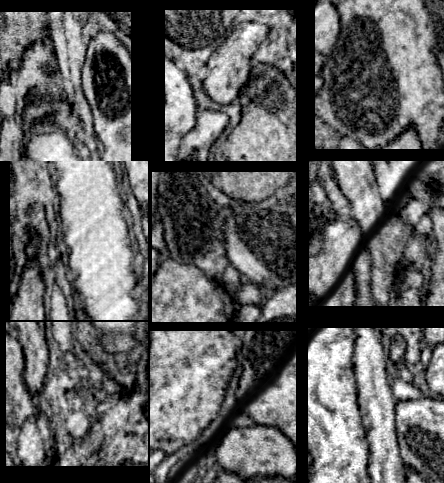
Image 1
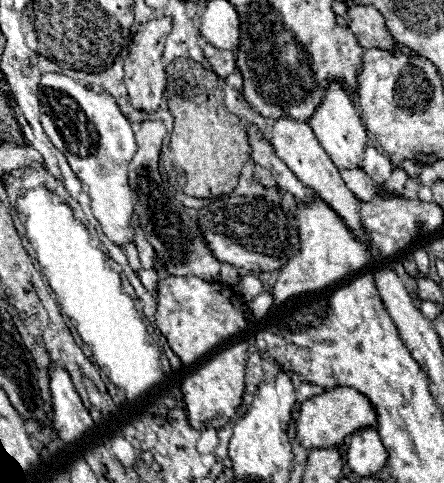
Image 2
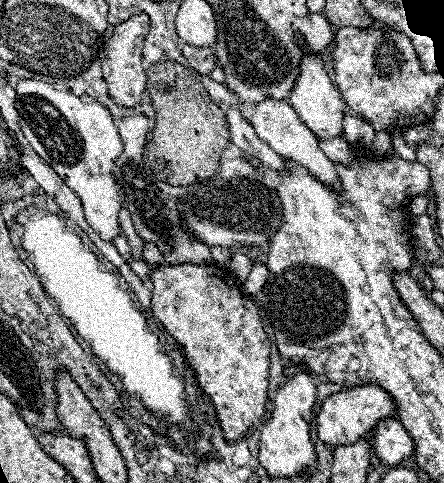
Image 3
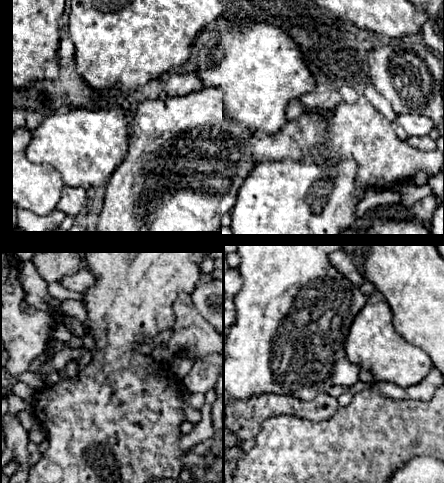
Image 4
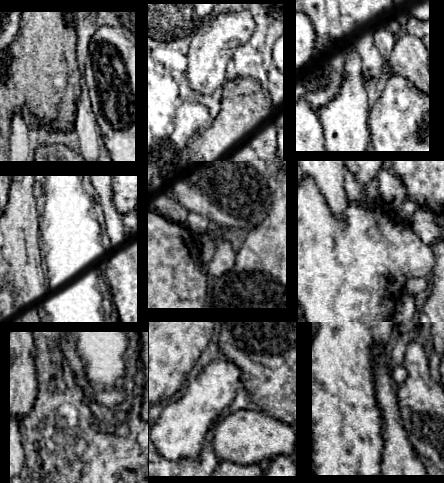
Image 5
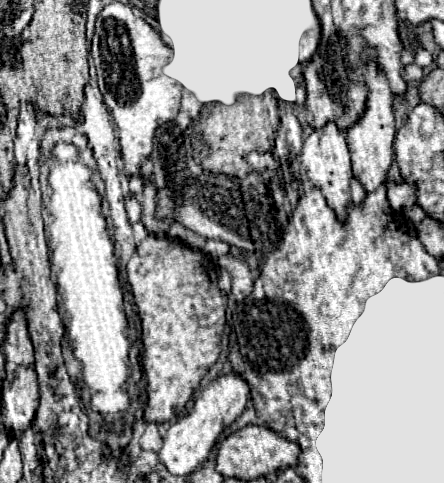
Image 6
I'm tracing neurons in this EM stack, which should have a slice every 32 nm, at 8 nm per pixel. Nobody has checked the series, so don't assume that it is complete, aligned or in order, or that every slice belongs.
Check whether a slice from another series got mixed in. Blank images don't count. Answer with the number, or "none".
4

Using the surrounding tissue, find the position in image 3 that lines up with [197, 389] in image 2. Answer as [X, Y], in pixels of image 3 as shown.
[226, 409]

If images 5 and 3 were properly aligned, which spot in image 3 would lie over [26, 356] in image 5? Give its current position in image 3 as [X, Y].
[101, 437]

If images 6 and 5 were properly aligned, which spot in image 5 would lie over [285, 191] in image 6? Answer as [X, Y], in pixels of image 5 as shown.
[265, 161]

